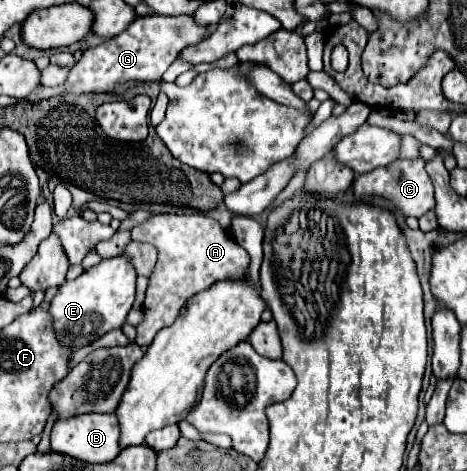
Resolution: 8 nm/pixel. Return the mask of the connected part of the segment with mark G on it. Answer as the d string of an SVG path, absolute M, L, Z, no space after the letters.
M146 16L136 18L122 34L102 42L96 48L84 50L82 58L68 74L66 86L72 94L111 93L115 85L127 81L161 81L168 66L176 60L178 52L186 46L204 40L206 28L194 24L192 16Z

